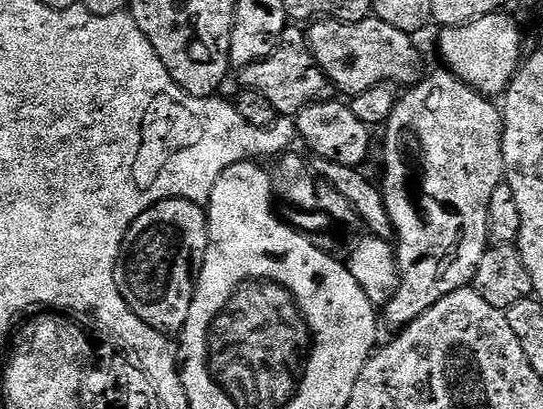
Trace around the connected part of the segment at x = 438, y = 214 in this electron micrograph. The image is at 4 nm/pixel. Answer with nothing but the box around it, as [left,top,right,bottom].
[379,68,505,332]

